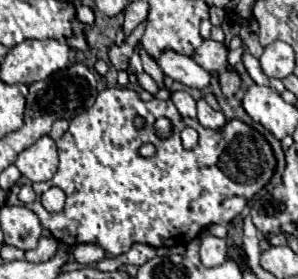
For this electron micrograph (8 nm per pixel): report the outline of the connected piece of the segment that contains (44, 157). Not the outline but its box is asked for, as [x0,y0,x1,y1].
[16,135,58,183]

